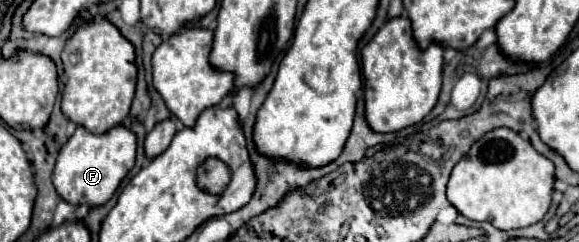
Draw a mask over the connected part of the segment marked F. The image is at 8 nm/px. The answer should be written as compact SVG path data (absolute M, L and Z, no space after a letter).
M79 126L75 134L67 140L67 144L59 150L57 164L53 168L53 186L57 194L73 206L81 204L87 204L91 208L103 206L105 202L111 200L121 180L133 168L135 150L137 150L135 134L125 126L111 128L105 134L91 134Z

